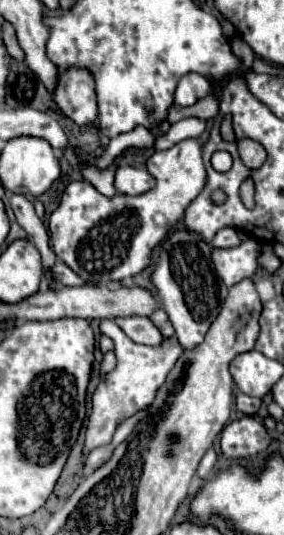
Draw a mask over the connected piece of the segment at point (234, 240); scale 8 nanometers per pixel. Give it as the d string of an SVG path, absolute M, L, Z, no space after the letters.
M220 229L216 233L216 237L212 239L214 247L236 247L240 243L240 237L236 233L236 229Z

